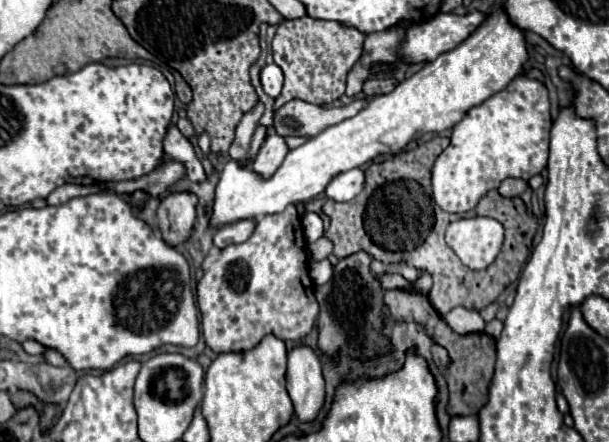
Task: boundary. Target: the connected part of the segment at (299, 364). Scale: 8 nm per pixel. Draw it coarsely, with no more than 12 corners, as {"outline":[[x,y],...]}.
{"outline":[[289,353],[287,393],[299,421],[311,423],[325,403],[319,357]]}

